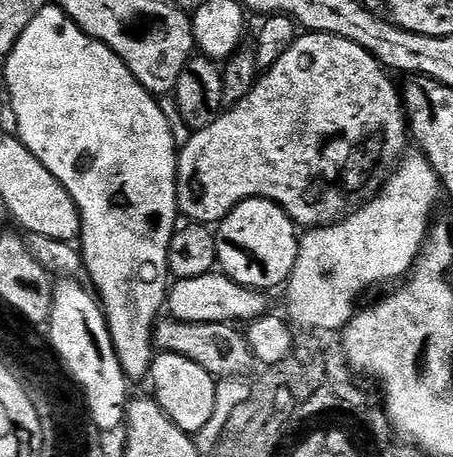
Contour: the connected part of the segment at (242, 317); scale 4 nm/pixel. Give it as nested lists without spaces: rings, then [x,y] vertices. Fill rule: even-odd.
[[[212,273],[201,277],[175,279],[170,284],[165,304],[170,318],[183,323],[230,323],[246,325],[252,319],[268,314],[267,299],[262,290],[243,287],[222,273]],[[171,310],[171,311],[170,311]]]

